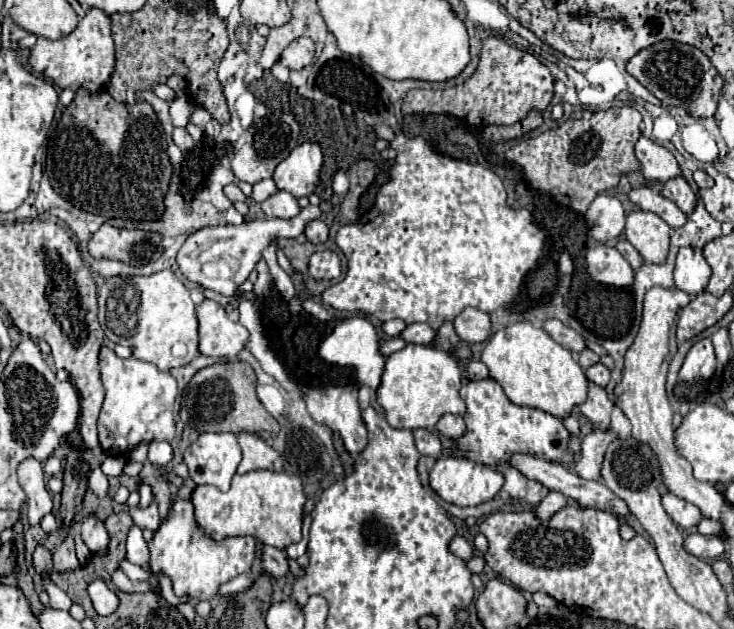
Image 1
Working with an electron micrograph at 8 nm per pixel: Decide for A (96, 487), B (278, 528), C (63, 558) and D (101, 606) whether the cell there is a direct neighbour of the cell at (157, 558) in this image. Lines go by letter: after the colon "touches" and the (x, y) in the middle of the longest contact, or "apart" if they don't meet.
A: apart
B: touches (212, 538)
C: apart
D: apart

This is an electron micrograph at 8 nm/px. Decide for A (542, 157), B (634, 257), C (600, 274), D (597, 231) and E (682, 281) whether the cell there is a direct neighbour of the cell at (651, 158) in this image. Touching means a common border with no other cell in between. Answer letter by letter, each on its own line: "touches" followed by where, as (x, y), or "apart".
A: touches (635, 153)
B: apart
C: apart
D: apart
E: apart

